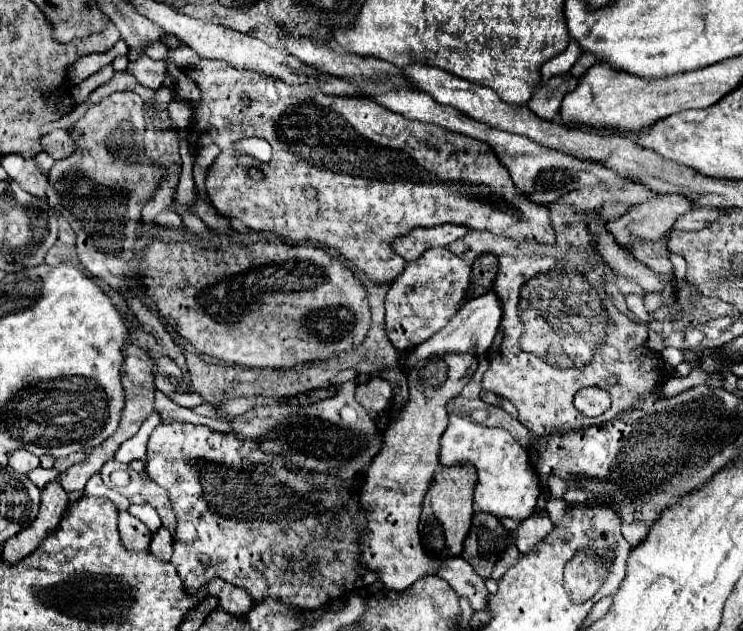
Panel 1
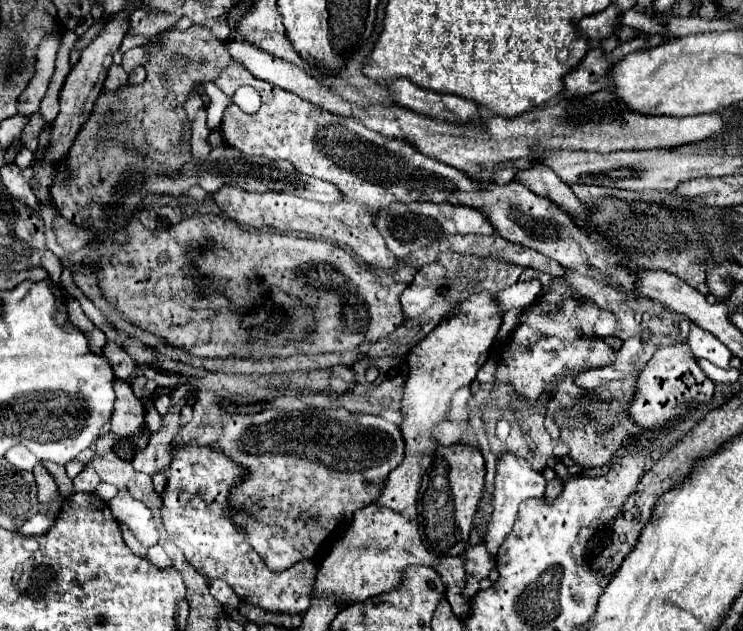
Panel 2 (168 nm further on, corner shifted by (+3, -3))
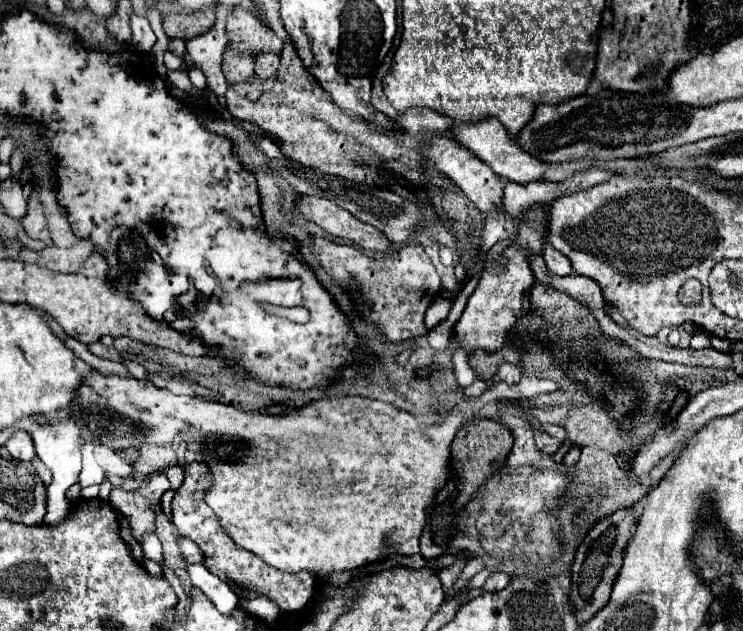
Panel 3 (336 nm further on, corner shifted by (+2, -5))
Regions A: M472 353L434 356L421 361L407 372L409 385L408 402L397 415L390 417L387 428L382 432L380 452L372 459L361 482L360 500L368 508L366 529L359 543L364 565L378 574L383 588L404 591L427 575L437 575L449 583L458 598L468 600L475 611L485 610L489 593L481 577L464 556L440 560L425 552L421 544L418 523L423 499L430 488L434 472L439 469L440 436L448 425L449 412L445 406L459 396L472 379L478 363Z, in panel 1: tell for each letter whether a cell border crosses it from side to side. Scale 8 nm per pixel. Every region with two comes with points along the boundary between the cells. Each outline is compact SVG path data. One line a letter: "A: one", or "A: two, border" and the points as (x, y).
A: one

